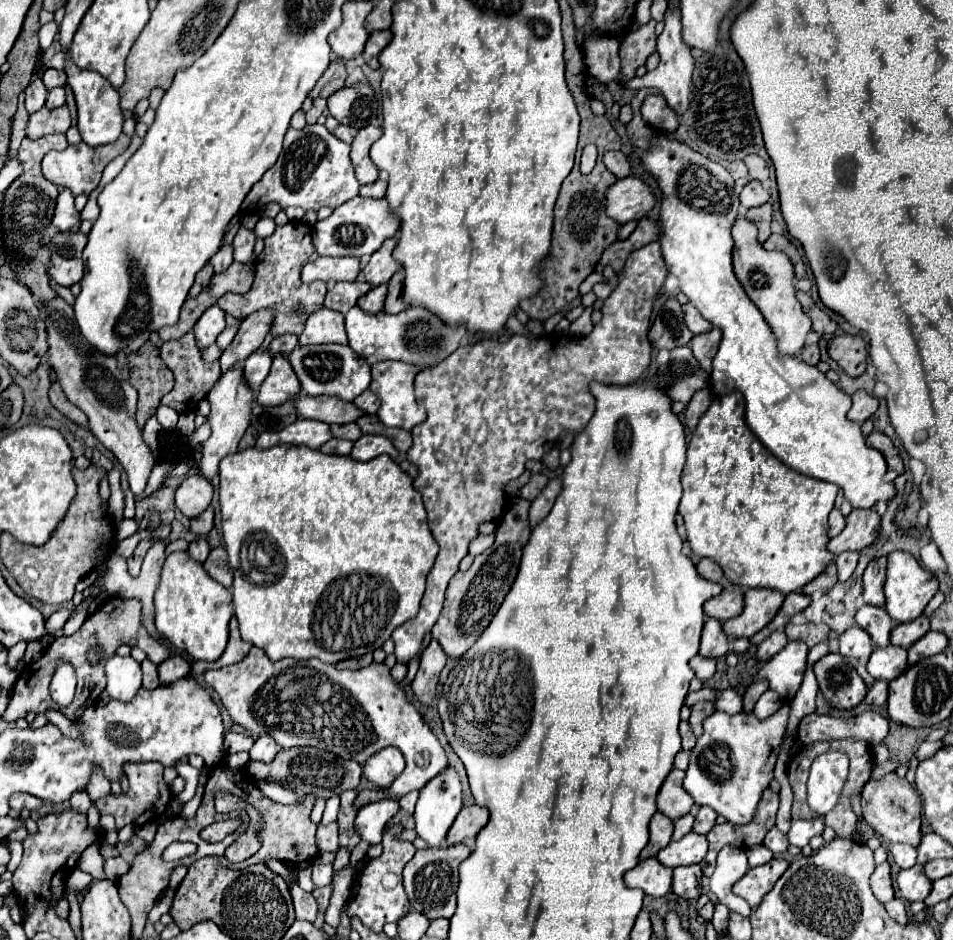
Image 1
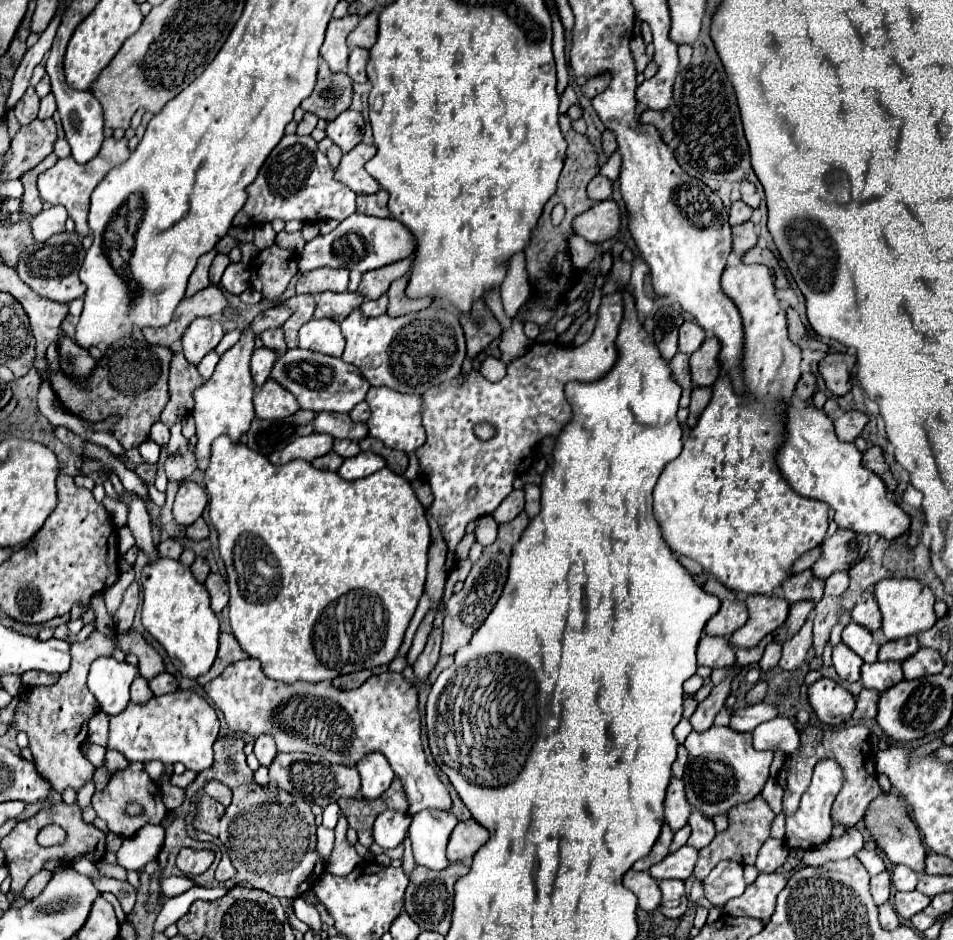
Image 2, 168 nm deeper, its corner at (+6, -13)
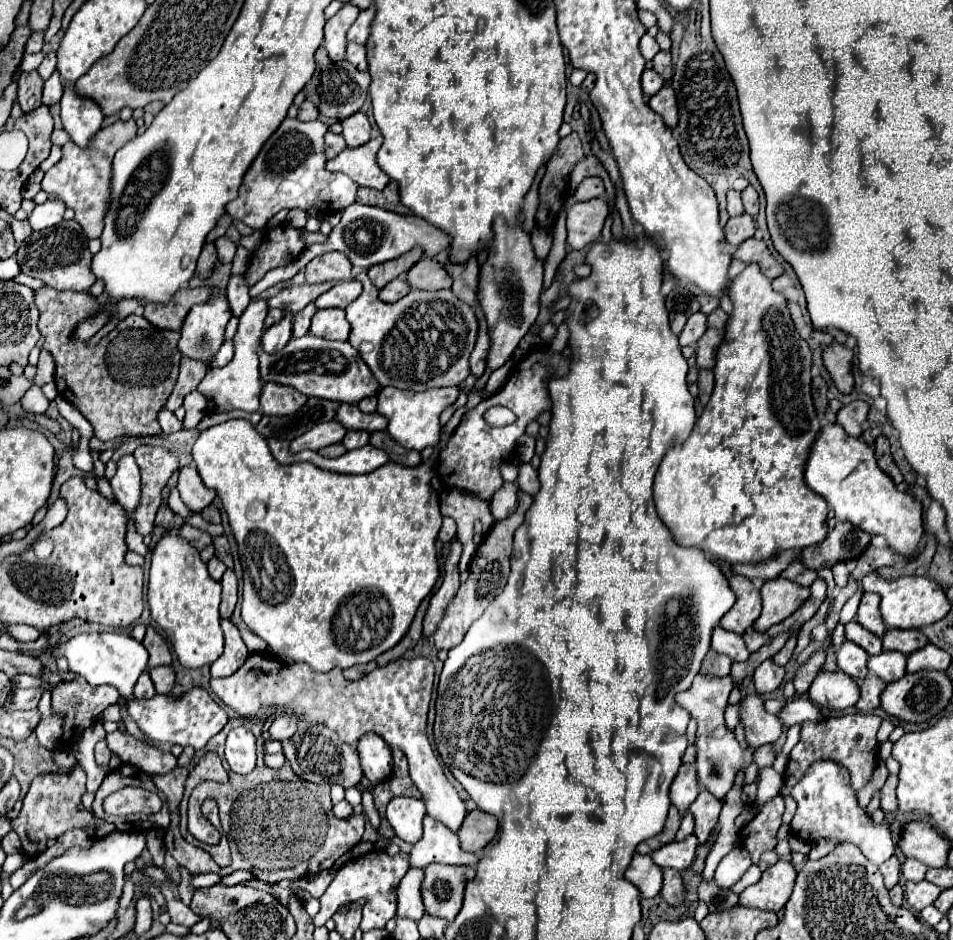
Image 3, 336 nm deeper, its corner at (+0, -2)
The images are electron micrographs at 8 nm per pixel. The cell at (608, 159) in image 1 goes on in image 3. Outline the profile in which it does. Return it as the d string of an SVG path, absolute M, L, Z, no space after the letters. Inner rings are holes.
M587 177L575 189L577 201L589 201L589 199L603 197L603 195L605 195L605 185L603 185L603 179L601 177Z

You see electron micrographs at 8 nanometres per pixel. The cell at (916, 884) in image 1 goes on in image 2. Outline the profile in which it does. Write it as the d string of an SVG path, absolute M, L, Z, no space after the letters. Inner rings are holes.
M913 890L913 892L895 892L895 910L901 918L909 920L917 912L923 912L931 904L931 898Z

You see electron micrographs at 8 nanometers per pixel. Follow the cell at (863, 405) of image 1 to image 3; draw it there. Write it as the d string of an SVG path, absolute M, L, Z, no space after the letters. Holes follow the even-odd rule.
M853 401L853 403L843 405L839 409L837 423L847 431L847 435L861 437L867 413L869 413L869 403L865 403L865 401Z

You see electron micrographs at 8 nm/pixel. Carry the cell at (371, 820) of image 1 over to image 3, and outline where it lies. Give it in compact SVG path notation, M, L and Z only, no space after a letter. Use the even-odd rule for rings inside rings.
M395 797L387 807L387 821L391 823L397 837L407 843L417 843L421 837L421 821L425 815L425 805L421 799Z

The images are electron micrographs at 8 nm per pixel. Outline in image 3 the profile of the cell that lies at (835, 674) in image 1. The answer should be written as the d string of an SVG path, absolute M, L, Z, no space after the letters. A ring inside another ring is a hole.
M821 671L809 687L809 697L813 699L813 703L821 707L847 709L859 701L861 693L857 683L851 677L843 675L841 671L835 673Z

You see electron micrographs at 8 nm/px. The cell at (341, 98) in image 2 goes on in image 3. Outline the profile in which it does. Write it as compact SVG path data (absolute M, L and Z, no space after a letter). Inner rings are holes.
M319 47L315 53L317 59L317 71L311 77L311 81L303 87L303 93L309 101L313 101L319 109L319 113L323 113L325 117L333 117L333 119L345 119L353 113L357 113L367 97L367 87L369 87L369 73L367 71L359 71L355 69L355 65L351 65L349 61L331 61L325 47Z

